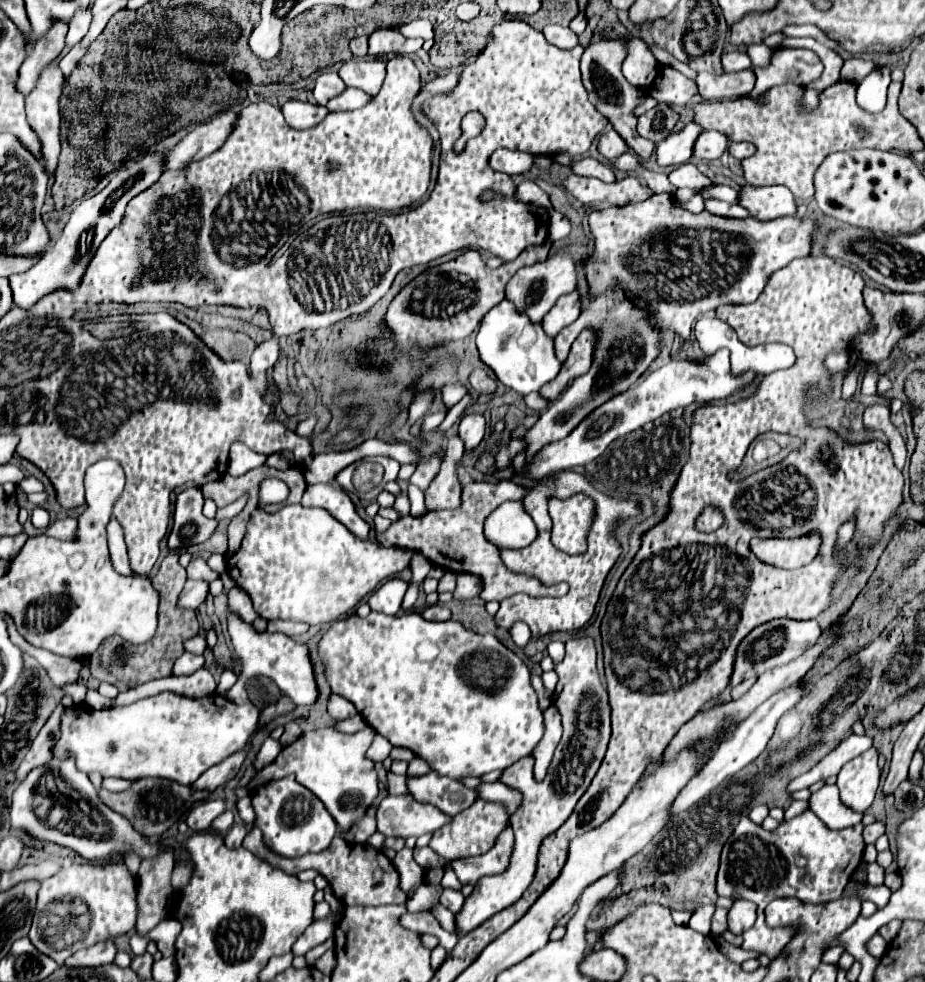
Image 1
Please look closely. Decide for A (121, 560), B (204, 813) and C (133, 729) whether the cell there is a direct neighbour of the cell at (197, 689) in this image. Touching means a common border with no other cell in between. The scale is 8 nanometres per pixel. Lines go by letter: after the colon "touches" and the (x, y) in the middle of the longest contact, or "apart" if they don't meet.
A: apart
B: apart
C: touches (165, 690)

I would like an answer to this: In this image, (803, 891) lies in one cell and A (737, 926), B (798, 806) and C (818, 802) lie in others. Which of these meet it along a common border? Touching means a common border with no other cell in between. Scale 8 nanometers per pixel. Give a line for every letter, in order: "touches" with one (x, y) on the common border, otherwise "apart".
A: touches (756, 911)
B: touches (797, 815)
C: touches (828, 826)

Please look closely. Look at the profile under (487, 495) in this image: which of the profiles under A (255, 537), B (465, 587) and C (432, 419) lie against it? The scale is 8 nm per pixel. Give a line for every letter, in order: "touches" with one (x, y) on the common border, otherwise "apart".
A: touches (394, 546)
B: touches (477, 576)
C: apart

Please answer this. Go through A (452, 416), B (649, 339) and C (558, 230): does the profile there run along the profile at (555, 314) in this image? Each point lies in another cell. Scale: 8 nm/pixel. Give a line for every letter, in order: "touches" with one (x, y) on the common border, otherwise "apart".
A: apart
B: touches (567, 325)
C: apart

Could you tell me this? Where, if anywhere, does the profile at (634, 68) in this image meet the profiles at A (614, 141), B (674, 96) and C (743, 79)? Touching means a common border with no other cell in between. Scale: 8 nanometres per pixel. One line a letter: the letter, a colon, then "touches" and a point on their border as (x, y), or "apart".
A: apart
B: touches (655, 79)
C: apart

